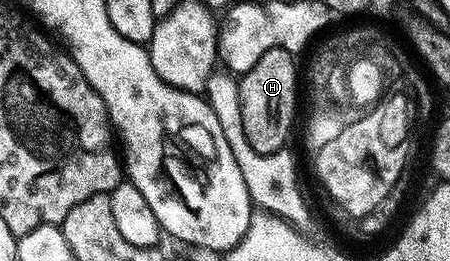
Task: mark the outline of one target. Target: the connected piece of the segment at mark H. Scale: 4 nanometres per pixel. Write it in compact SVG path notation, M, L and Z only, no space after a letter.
M280 48L266 50L250 71L238 78L238 99L240 100L240 120L244 124L244 136L248 136L248 144L261 154L276 154L290 138L290 129L294 126L294 105L300 98L300 66L294 63L295 55Z

